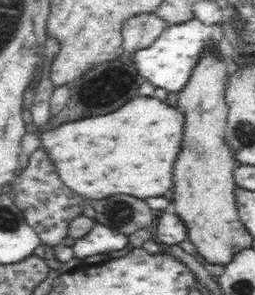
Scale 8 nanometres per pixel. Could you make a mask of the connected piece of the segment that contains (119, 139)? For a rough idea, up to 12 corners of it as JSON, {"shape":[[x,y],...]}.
{"shape":[[138,97],[42,149],[82,199],[162,197],[182,115]]}

